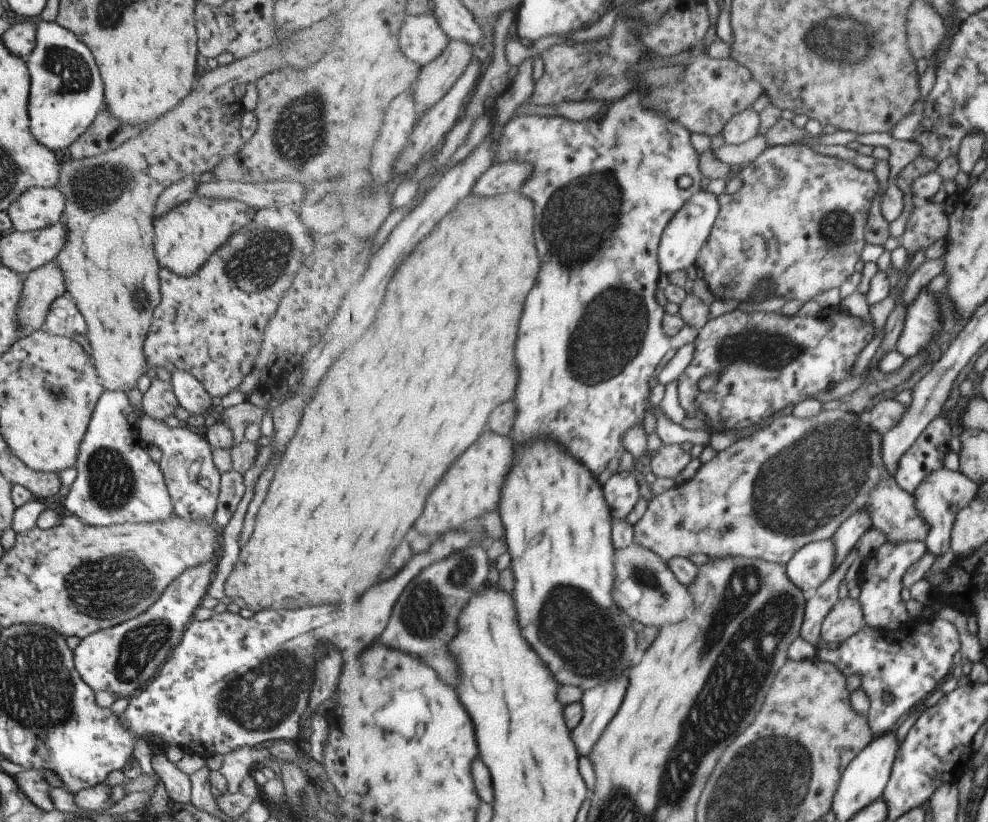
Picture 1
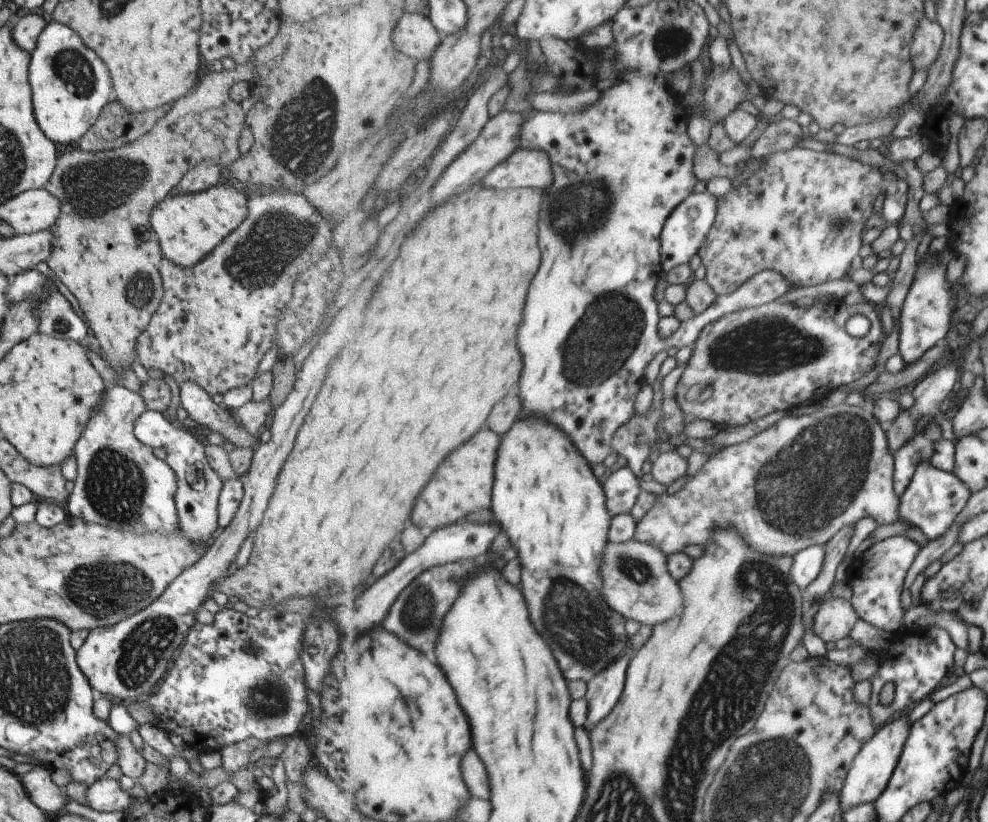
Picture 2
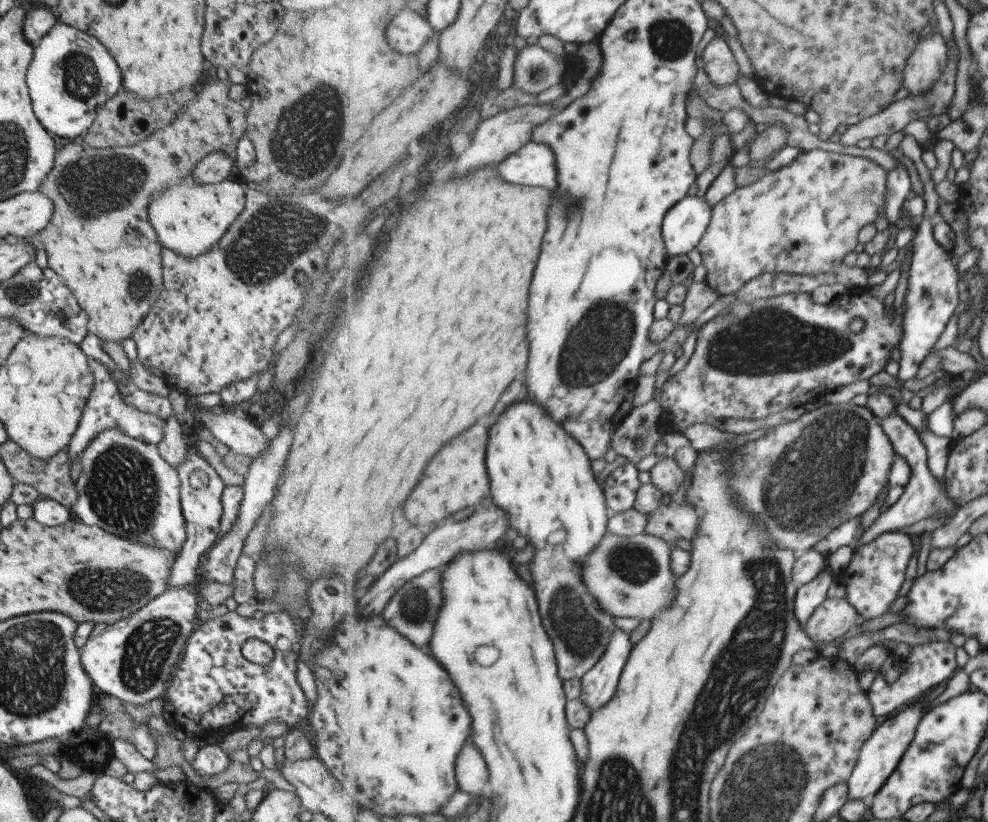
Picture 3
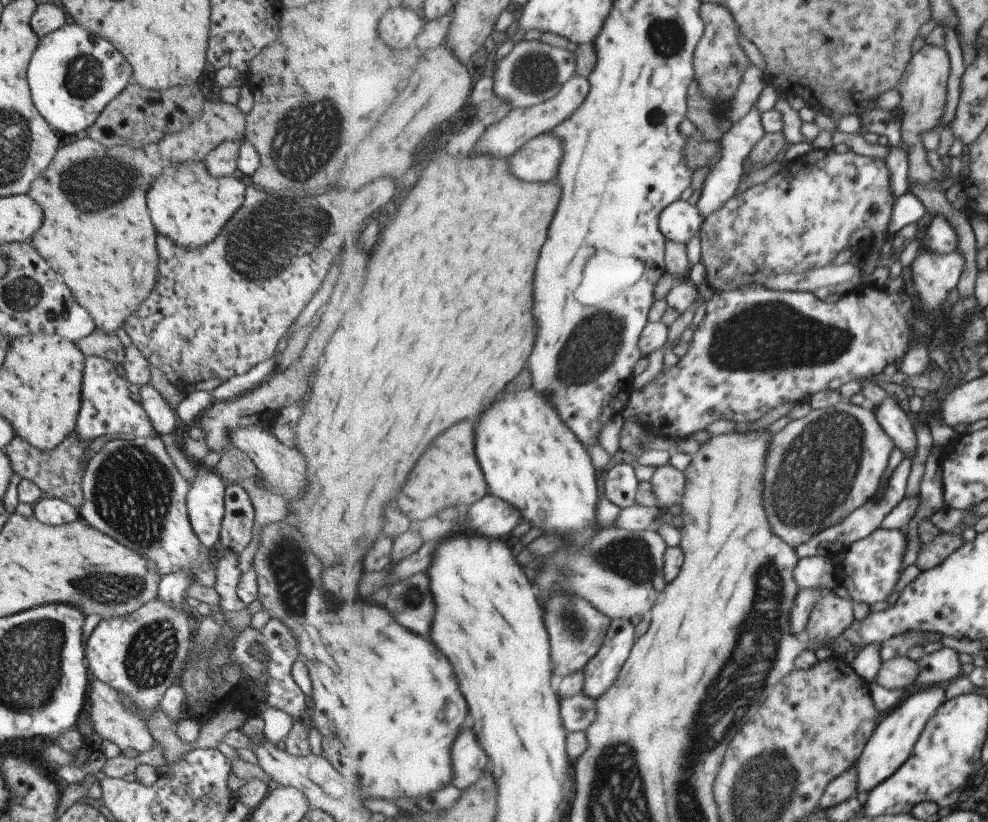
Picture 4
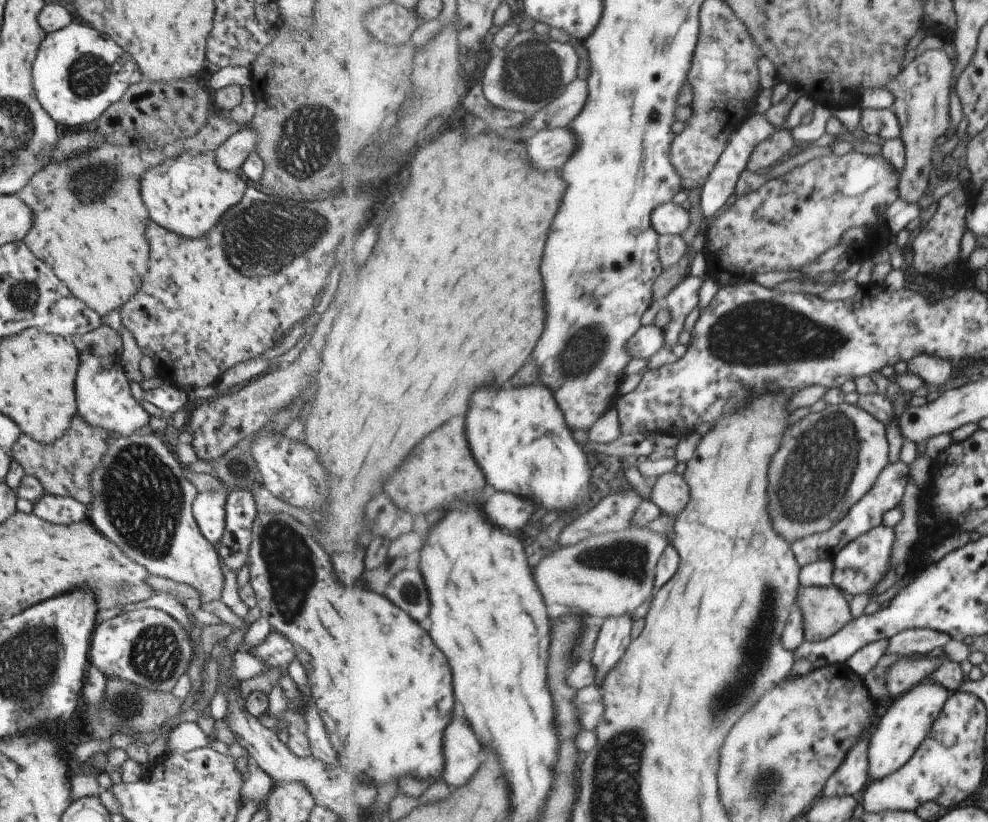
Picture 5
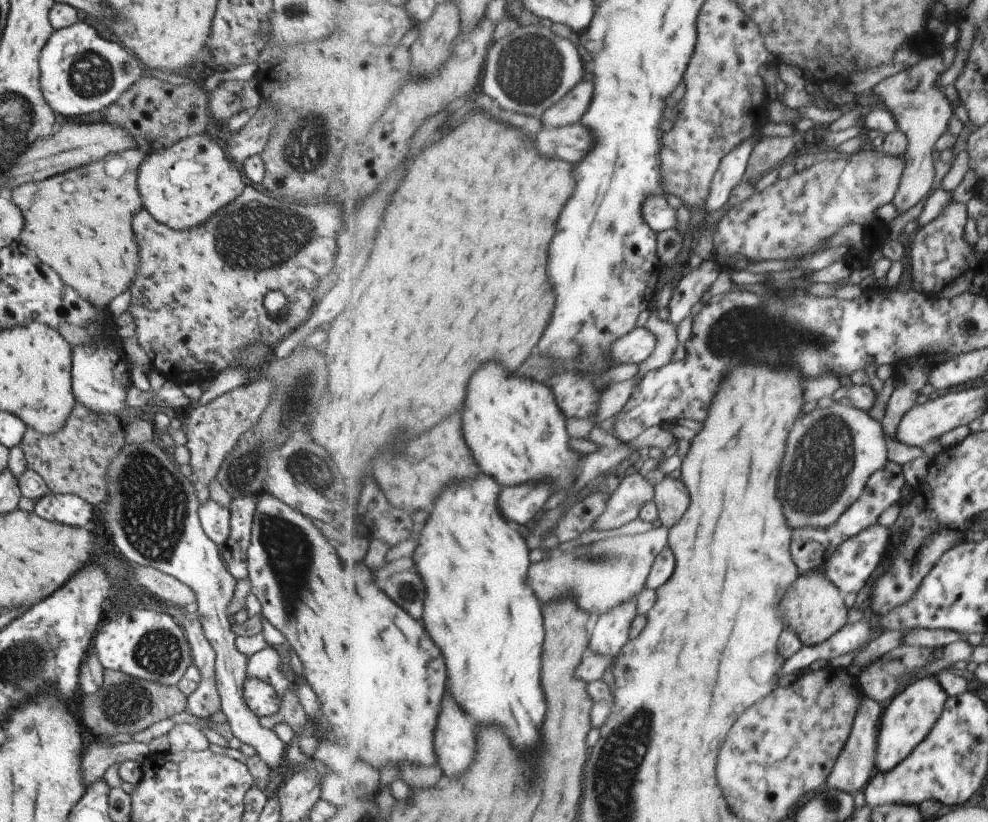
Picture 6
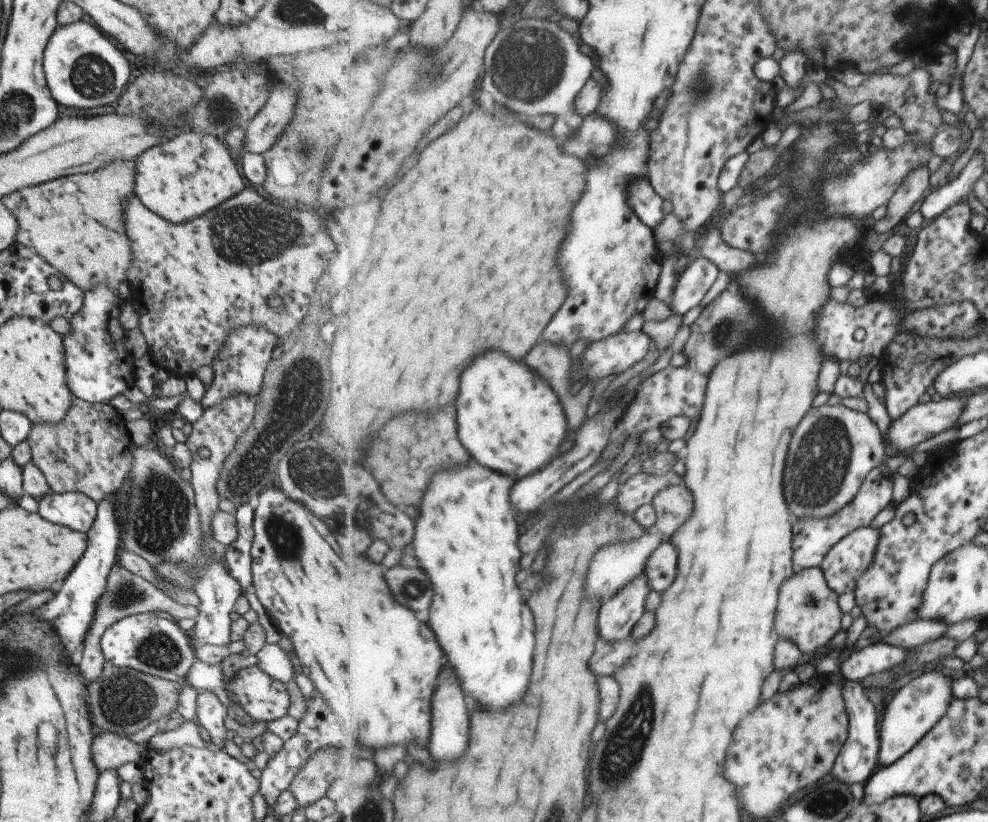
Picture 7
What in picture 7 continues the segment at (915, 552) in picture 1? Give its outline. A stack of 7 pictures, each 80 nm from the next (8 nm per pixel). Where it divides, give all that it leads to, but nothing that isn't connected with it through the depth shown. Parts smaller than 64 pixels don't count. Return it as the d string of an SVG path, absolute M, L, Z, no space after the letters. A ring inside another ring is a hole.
M861 527L840 540L820 566L833 590L839 594L854 592L857 581L874 561L880 532L873 527Z

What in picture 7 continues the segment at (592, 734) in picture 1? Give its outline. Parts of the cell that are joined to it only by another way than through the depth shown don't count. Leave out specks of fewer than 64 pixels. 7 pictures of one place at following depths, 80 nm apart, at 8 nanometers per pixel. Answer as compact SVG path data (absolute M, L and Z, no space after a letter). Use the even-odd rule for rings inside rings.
M645 570L645 574L605 602L599 618L601 636L609 641L620 641L631 636L635 625L647 612L647 599L652 592Z

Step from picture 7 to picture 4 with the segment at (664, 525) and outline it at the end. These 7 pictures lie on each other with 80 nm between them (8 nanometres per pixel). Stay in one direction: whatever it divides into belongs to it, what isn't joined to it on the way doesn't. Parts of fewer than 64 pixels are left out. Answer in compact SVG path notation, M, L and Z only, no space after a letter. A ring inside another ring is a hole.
M667 464L660 466L650 480L657 495L658 506L669 508L682 504L686 493L686 474Z

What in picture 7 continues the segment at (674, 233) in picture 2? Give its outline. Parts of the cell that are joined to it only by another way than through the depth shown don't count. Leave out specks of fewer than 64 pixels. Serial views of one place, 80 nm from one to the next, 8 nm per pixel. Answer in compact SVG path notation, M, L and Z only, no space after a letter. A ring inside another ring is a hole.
M639 177L628 186L628 203L635 214L654 230L665 218L664 198L657 194L649 177Z

